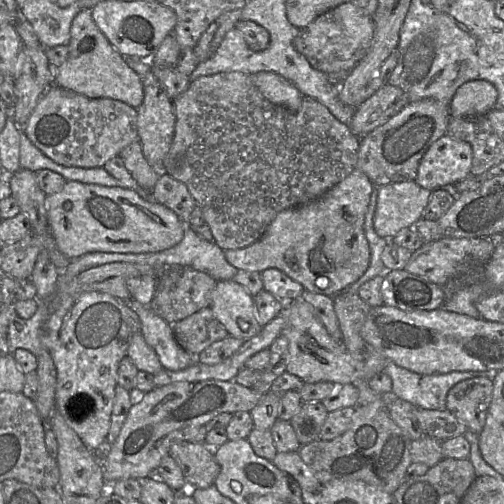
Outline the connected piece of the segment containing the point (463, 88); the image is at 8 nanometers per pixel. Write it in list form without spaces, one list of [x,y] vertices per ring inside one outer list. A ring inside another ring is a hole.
[[[472,80],[462,84],[449,103],[451,118],[487,116],[493,110],[498,91],[486,80]]]

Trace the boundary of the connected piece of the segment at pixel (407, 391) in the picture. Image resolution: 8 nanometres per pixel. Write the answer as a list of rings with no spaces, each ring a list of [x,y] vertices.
[[[388,361],[383,371],[392,379],[392,394],[419,408],[445,410],[449,390],[458,382],[474,378],[494,379],[498,371],[454,371],[442,374],[419,374]]]

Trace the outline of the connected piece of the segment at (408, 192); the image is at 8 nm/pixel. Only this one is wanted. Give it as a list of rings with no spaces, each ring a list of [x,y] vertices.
[[[414,181],[378,187],[374,228],[380,237],[391,240],[401,230],[414,227],[422,219],[431,191]]]

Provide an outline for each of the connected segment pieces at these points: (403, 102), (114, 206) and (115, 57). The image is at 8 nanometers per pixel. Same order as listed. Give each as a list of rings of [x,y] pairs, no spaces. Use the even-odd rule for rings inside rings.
[[[386,83],[356,109],[348,127],[361,139],[398,114],[409,102],[406,92]]]
[[[66,181],[59,192],[46,196],[46,207],[56,246],[70,259],[94,252],[138,254],[164,251],[183,239],[187,227],[174,211],[154,200],[144,199],[131,188]]]
[[[81,10],[70,28],[69,54],[55,71],[54,84],[89,98],[110,98],[138,108],[144,98],[143,78],[131,69],[95,24],[91,10]]]

